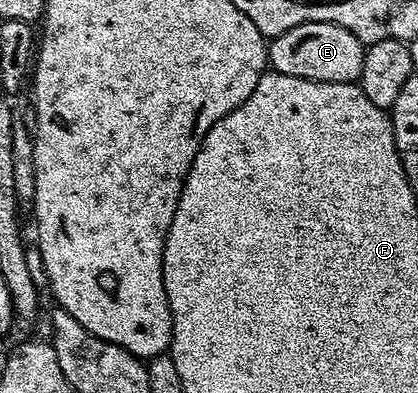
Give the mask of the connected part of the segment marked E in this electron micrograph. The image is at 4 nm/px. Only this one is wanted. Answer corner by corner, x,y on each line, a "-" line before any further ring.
306,22
271,37
268,63
271,71
314,82
355,84
362,74
366,45
350,30
330,22

